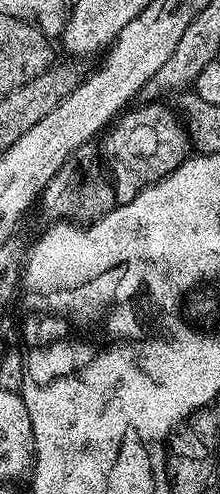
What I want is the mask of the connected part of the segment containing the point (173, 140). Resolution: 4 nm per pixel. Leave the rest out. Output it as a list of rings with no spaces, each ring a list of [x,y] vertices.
[[[156,101],[139,105],[136,111],[128,110],[106,132],[107,140],[103,143],[103,151],[107,154],[105,167],[115,185],[116,204],[133,201],[137,193],[154,183],[160,183],[192,154],[193,146],[184,120],[180,116],[178,119],[169,108],[162,107],[163,105],[162,102]]]

